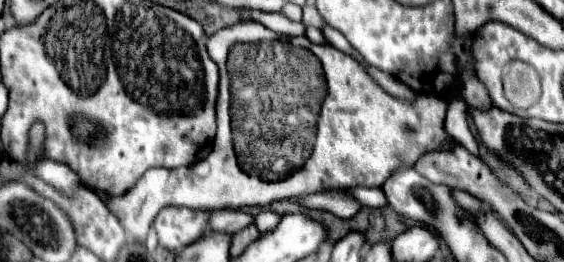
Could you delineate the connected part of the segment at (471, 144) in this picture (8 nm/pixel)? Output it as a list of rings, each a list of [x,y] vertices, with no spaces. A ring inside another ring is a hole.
[[[454,101],[452,103],[452,109],[448,109],[446,113],[446,121],[444,121],[444,129],[446,133],[462,143],[472,155],[478,155],[478,143],[476,139],[472,137],[470,129],[468,129],[468,121],[466,121],[466,115],[468,115],[468,107],[464,101]]]

